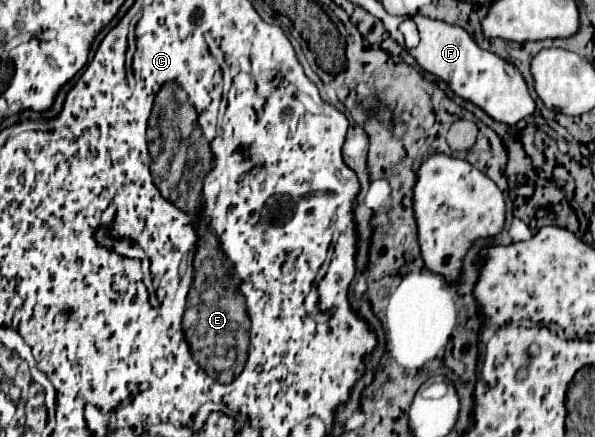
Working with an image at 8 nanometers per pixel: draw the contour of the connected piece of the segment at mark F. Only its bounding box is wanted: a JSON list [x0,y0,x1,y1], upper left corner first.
[411,16,535,126]

